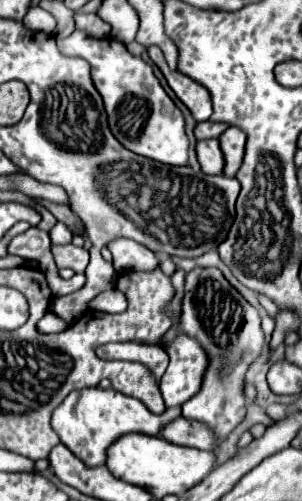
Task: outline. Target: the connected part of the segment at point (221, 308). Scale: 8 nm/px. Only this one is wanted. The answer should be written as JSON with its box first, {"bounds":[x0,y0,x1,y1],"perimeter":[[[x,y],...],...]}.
{"bounds":[164,267,264,439],"perimeter":[[[196,267],[186,275],[186,295],[182,301],[180,323],[178,327],[172,327],[164,335],[164,343],[170,341],[178,331],[188,333],[190,337],[198,339],[210,357],[202,391],[182,405],[182,415],[192,421],[202,421],[220,439],[226,439],[228,433],[246,415],[246,401],[244,401],[244,391],[242,391],[244,373],[248,369],[248,363],[252,363],[260,355],[260,349],[264,345],[264,331],[260,327],[260,315],[224,279],[220,269]]]}

